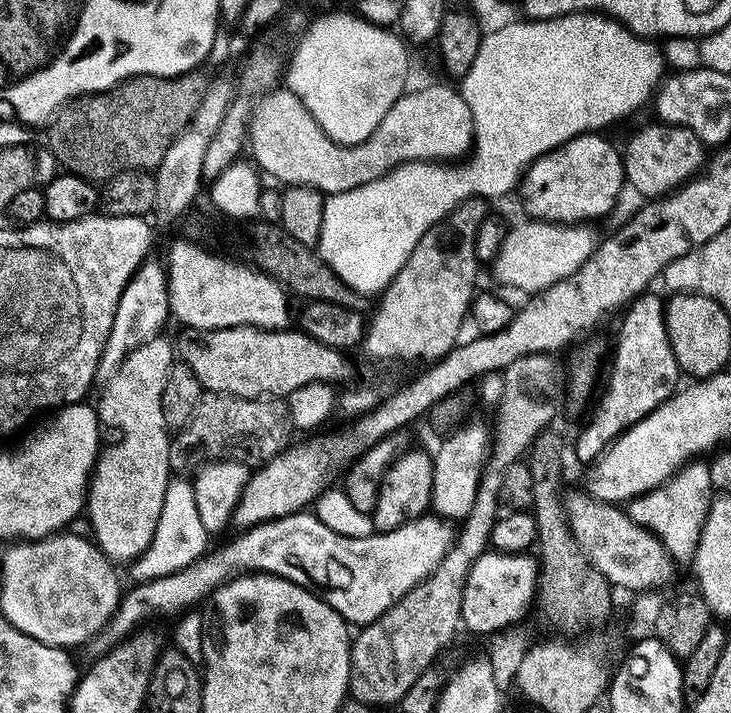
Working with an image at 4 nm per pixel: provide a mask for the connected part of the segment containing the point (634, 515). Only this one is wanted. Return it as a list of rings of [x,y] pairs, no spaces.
[[[696,458],[675,472],[666,483],[627,501],[626,511],[634,523],[648,529],[662,541],[673,561],[688,562],[696,554],[704,519],[713,499],[714,489],[710,482],[708,464],[703,459]]]

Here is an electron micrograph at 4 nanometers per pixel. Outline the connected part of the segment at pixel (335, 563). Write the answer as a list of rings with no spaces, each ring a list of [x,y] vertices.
[[[305,510],[286,518],[259,524],[241,531],[237,536],[240,536],[237,540],[232,540],[221,548],[213,547],[195,563],[186,565],[184,569],[169,576],[144,583],[133,583],[132,589],[129,592],[127,589],[121,595],[120,605],[108,619],[107,626],[94,637],[94,644],[97,644],[100,650],[115,648],[120,641],[128,639],[141,626],[147,625],[144,624],[147,620],[152,620],[155,616],[179,617],[195,609],[199,600],[207,601],[212,593],[228,580],[253,572],[266,572],[270,576],[280,576],[283,580],[289,580],[303,588],[315,589],[320,599],[325,600],[349,625],[373,624],[379,616],[386,614],[388,608],[396,605],[407,592],[417,588],[440,565],[445,554],[452,549],[454,528],[447,519],[435,514],[425,514],[417,520],[398,526],[398,530],[376,532],[366,538],[346,538],[342,534],[334,534],[330,526],[322,526],[315,514]]]

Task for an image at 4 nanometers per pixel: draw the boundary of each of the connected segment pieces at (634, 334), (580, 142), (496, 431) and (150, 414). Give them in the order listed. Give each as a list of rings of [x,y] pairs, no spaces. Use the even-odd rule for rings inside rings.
[[[649,290],[637,296],[623,313],[625,316],[620,324],[620,333],[616,336],[616,357],[612,360],[608,389],[596,408],[596,416],[590,417],[588,425],[576,436],[576,456],[585,466],[599,460],[621,432],[669,400],[681,383],[682,373],[674,358],[674,350],[670,350],[670,338],[666,334],[665,301],[659,300],[654,293]]]
[[[604,134],[576,136],[552,152],[539,156],[524,171],[518,185],[518,197],[527,215],[547,224],[583,224],[596,222],[616,204],[620,191],[625,191],[624,157]]]
[[[539,352],[518,358],[509,368],[504,369],[504,393],[500,396],[496,425],[490,428],[490,464],[497,470],[519,461],[536,441],[536,435],[551,425],[548,423],[555,418],[560,403],[565,403],[562,368],[556,365],[556,359],[555,355]]]
[[[167,335],[155,336],[150,342],[138,346],[124,359],[122,366],[103,385],[104,393],[98,403],[98,415],[101,425],[112,431],[113,444],[105,443],[96,466],[92,470],[92,478],[88,481],[86,497],[86,517],[92,523],[91,535],[97,548],[113,562],[126,560],[133,562],[147,550],[158,530],[159,515],[162,514],[163,499],[170,481],[170,429],[162,414],[162,390],[166,386],[168,371],[174,363],[174,344],[167,340]]]

